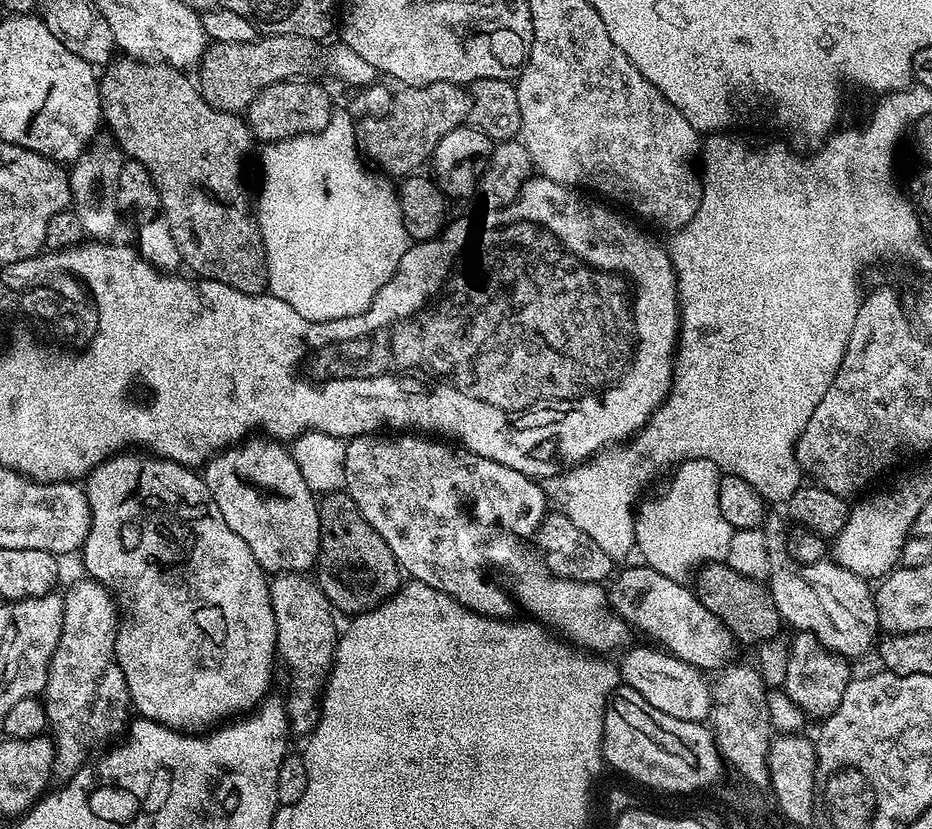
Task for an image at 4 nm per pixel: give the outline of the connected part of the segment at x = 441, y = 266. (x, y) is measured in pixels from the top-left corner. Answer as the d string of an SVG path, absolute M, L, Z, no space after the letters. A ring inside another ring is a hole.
M542 175L528 179L514 203L505 208L485 211L485 216L477 220L456 220L453 224L451 221L442 237L413 243L406 254L402 254L397 272L376 292L372 306L362 314L337 320L307 320L298 314L298 310L294 310L294 306L286 306L286 302L276 296L242 294L213 280L201 279L200 285L195 288L190 281L183 280L180 274L161 271L145 260L135 247L127 248L124 244L84 242L76 246L76 256L72 256L72 260L76 260L76 268L80 268L80 272L88 272L88 276L92 276L96 292L104 292L104 308L100 308L104 316L116 316L116 312L120 312L120 316L144 316L144 324L148 324L144 332L148 332L148 336L144 336L144 332L116 332L116 336L124 336L124 340L132 336L132 340L144 340L144 344L152 344L152 348L160 348L160 344L168 344L168 340L176 336L176 352L164 352L164 360L168 360L168 400L180 400L180 404L184 404L184 408L188 408L188 412L200 420L200 424L196 424L196 436L188 440L188 444L196 448L196 452L192 452L192 466L203 465L213 454L229 446L239 445L245 437L257 430L273 440L291 442L306 431L351 438L375 433L383 429L380 428L383 424L389 424L392 430L419 430L424 434L439 434L453 441L461 440L456 442L467 451L494 462L502 462L502 466L510 466L510 470L518 470L533 478L551 478L560 475L562 469L575 468L577 464L591 460L597 452L609 446L619 445L635 437L648 423L649 418L659 410L660 403L668 396L672 382L672 362L680 334L676 271L672 268L667 247L656 240L648 240L646 233L639 232L618 213L607 212L602 205L591 204L580 196L583 195L579 191L547 180ZM564 308L566 316L570 314L570 320L566 318L566 322L576 324L574 328L566 328L568 332L562 332L560 324L560 314Z

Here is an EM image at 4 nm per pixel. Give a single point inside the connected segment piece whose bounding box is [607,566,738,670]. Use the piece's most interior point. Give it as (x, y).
(672, 615)

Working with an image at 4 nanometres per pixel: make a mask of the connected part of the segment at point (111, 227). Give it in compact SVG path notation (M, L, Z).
M109 133L97 135L86 151L71 163L68 184L71 187L72 210L82 221L85 235L94 240L109 239L120 222L117 206L117 182L125 156Z

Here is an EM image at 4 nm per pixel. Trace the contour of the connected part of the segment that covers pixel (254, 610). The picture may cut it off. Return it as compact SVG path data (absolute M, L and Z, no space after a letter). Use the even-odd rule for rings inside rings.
M125 450L115 456L109 456L103 464L97 464L88 473L82 487L89 500L92 523L82 547L84 568L88 571L85 573L108 589L118 605L116 661L126 678L132 708L140 711L137 713L145 720L153 720L177 730L208 730L217 722L224 722L229 718L251 712L265 696L269 695L272 663L277 663L278 660L276 623L268 593L270 580L254 558L254 554L250 554L250 546L246 546L246 542L242 542L242 538L238 538L238 534L234 534L234 530L226 526L226 518L222 518L222 510L218 510L218 502L214 502L203 475L187 464L165 460L144 450Z

